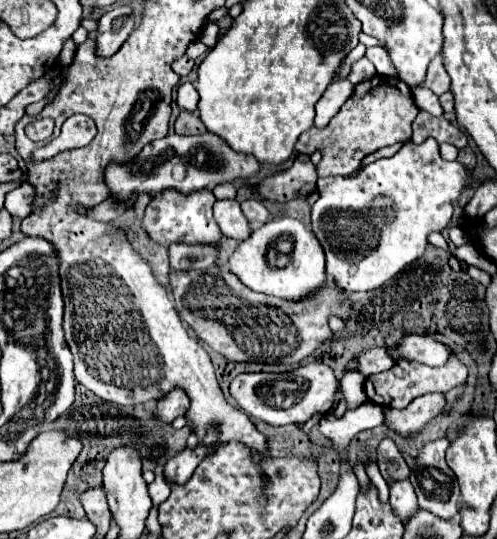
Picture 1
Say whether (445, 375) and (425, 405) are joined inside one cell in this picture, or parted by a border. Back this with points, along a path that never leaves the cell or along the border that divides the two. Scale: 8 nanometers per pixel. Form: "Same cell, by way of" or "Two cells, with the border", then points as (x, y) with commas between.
Two cells, with the border (384, 408), (404, 409), (406, 408), (406, 406), (408, 406), (408, 404), (411, 404), (417, 397), (425, 396), (429, 393), (440, 393), (444, 395)

